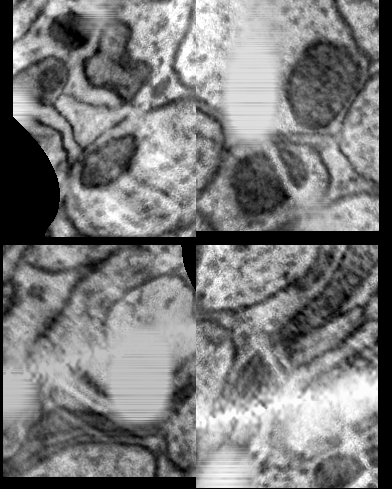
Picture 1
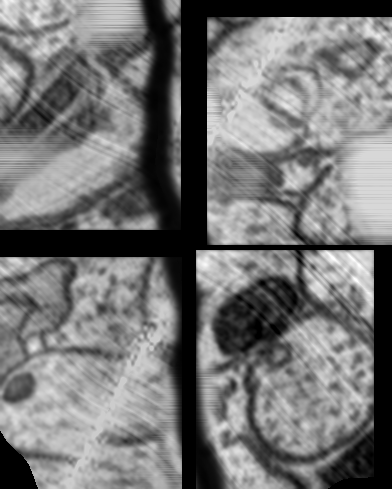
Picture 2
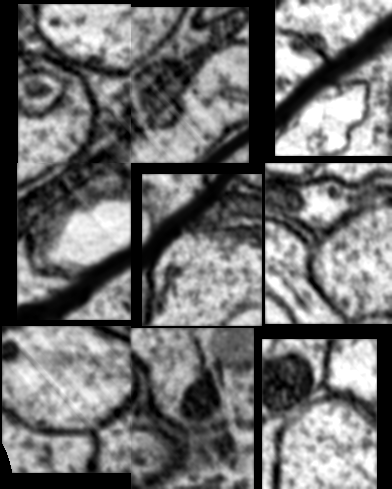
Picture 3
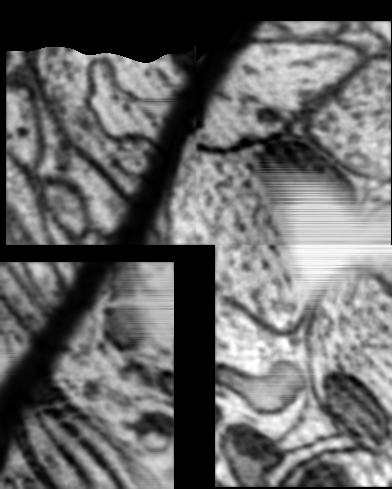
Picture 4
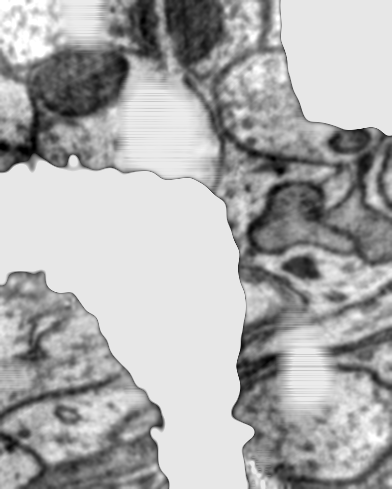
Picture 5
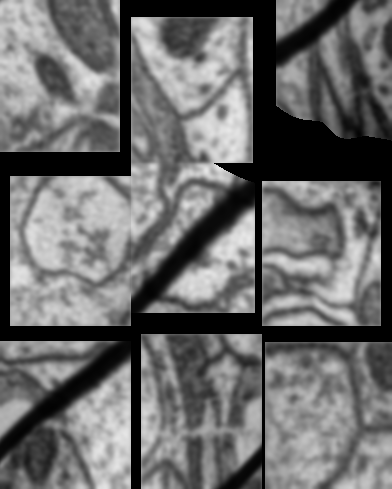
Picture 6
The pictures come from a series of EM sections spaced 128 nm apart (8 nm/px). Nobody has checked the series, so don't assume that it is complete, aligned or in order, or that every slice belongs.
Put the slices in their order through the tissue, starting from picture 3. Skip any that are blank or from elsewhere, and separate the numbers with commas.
3, 2, 5, 6, 1, 4

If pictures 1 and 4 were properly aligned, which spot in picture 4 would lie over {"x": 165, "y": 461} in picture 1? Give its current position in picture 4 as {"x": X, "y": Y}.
{"x": 201, "y": 139}

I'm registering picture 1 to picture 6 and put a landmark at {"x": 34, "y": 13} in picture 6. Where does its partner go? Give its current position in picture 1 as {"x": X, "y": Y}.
{"x": 283, "y": 56}

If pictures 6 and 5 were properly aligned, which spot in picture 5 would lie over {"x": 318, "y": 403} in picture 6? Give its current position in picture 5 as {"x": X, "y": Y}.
{"x": 247, "y": 88}

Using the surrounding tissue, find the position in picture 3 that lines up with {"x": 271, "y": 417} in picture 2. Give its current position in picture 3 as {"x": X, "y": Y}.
{"x": 303, "y": 485}

